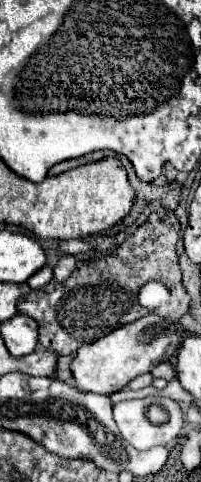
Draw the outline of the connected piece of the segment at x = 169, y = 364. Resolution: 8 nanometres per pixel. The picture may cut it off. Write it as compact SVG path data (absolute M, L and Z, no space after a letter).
M174 356L166 362L161 362L151 370L153 378L164 378L170 382L176 372L177 358Z

